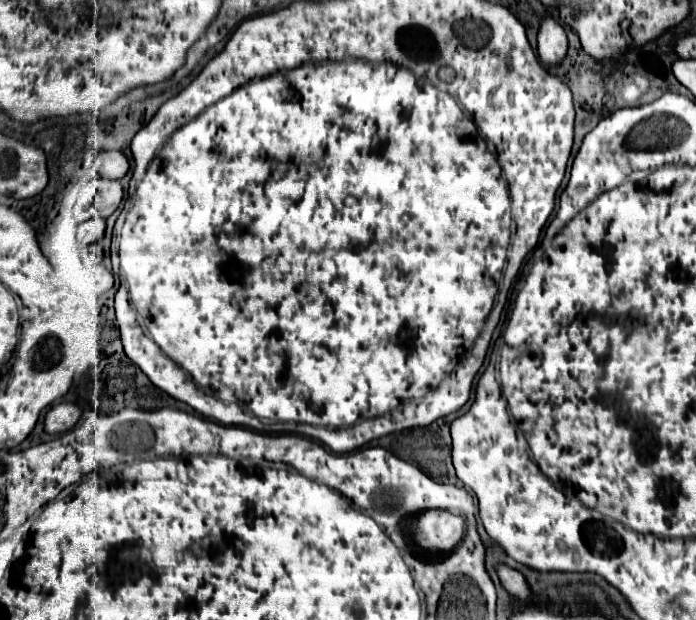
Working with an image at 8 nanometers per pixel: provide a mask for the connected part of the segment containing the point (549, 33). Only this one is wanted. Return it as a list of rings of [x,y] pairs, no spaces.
[[[544,17],[538,31],[538,57],[546,65],[560,65],[568,51],[568,39],[562,25],[552,17]]]

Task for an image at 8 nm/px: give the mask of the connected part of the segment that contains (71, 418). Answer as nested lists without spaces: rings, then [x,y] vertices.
[[[58,403],[52,405],[44,417],[46,433],[66,433],[80,419],[80,409],[74,403]]]

